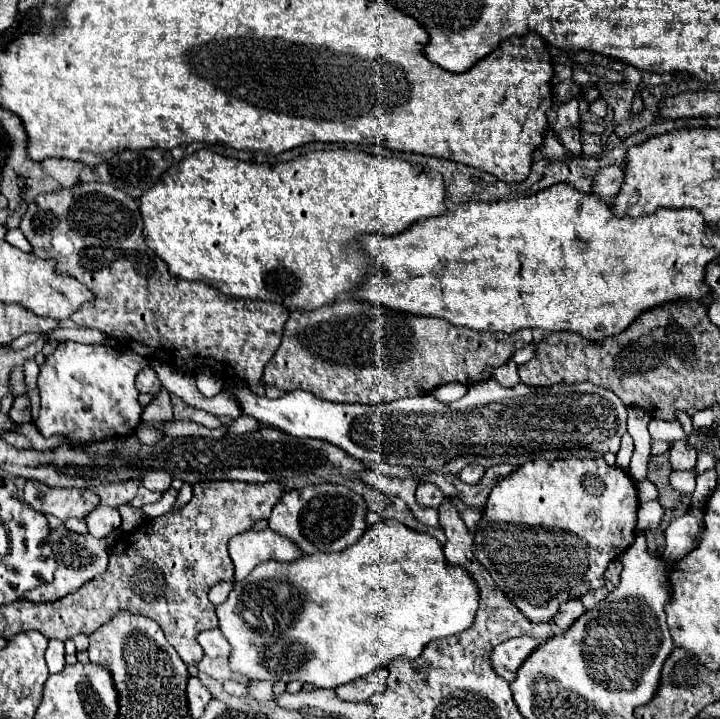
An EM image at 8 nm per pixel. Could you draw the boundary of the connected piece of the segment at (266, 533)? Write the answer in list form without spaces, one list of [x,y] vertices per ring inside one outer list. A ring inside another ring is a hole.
[[[271,528],[237,534],[229,540],[229,554],[235,564],[235,580],[243,580],[261,562],[295,562],[303,556],[301,548],[297,548],[289,538],[275,534]]]

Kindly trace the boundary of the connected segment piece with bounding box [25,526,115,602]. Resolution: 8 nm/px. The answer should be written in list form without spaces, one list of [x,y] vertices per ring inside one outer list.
[[[59,526],[51,532],[49,540],[53,544],[53,552],[55,552],[55,558],[59,562],[59,568],[57,568],[55,580],[51,584],[37,586],[25,594],[25,598],[31,602],[59,600],[59,598],[75,592],[77,588],[81,588],[85,582],[93,580],[97,574],[105,572],[105,568],[109,564],[109,552],[113,552],[115,534],[109,534],[107,538],[99,540],[99,538],[93,538],[91,534],[75,534],[75,532],[69,532],[65,526]]]

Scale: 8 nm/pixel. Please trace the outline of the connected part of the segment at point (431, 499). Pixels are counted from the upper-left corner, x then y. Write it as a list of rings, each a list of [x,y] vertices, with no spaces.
[[[421,482],[419,488],[417,488],[415,498],[417,498],[417,504],[431,506],[431,508],[439,508],[441,502],[445,500],[443,492],[435,484],[431,484],[431,482]]]

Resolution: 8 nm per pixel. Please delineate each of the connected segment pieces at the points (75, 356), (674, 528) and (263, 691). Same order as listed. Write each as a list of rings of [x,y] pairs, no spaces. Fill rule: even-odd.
[[[61,342],[39,372],[41,412],[37,430],[45,438],[65,434],[69,442],[79,444],[131,434],[139,426],[143,412],[143,406],[137,402],[139,392],[135,388],[135,376],[147,366],[147,360],[133,350],[115,350],[103,344]]]
[[[687,512],[679,518],[673,518],[665,530],[665,538],[667,538],[667,548],[663,552],[665,560],[677,562],[677,560],[681,560],[681,556],[691,552],[697,546],[701,528],[703,526],[701,526],[699,518],[695,518],[691,512]]]
[[[249,682],[251,686],[251,692],[249,696],[255,698],[255,700],[261,700],[261,702],[273,702],[273,684],[271,682]]]

